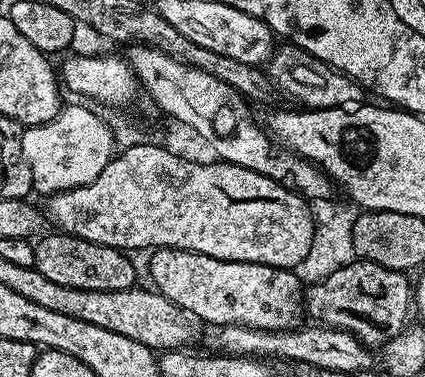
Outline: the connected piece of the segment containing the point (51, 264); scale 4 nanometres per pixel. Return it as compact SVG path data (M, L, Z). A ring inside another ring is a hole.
M63 232L45 233L35 243L35 248L36 270L42 272L46 280L54 280L54 284L66 284L66 288L86 288L90 292L130 290L137 285L136 266L123 250L115 250L106 244L94 244Z

